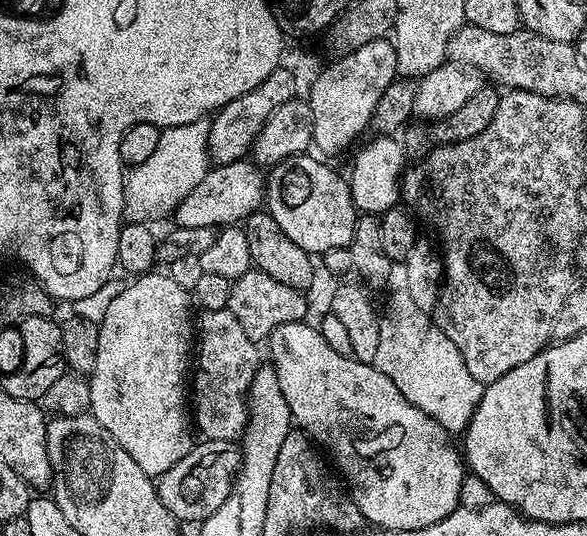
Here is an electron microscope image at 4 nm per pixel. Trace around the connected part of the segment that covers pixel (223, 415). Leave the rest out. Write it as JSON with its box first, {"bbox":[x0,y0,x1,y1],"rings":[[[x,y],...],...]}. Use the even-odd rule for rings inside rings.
{"bbox":[193,310,261,440],"rings":[[[200,310],[197,315],[197,354],[194,356],[193,371],[193,423],[198,434],[203,439],[230,439],[238,440],[247,427],[249,412],[247,410],[247,392],[251,389],[251,382],[259,372],[261,360],[256,340],[241,329],[237,317],[233,317],[231,311],[204,311]]]}

